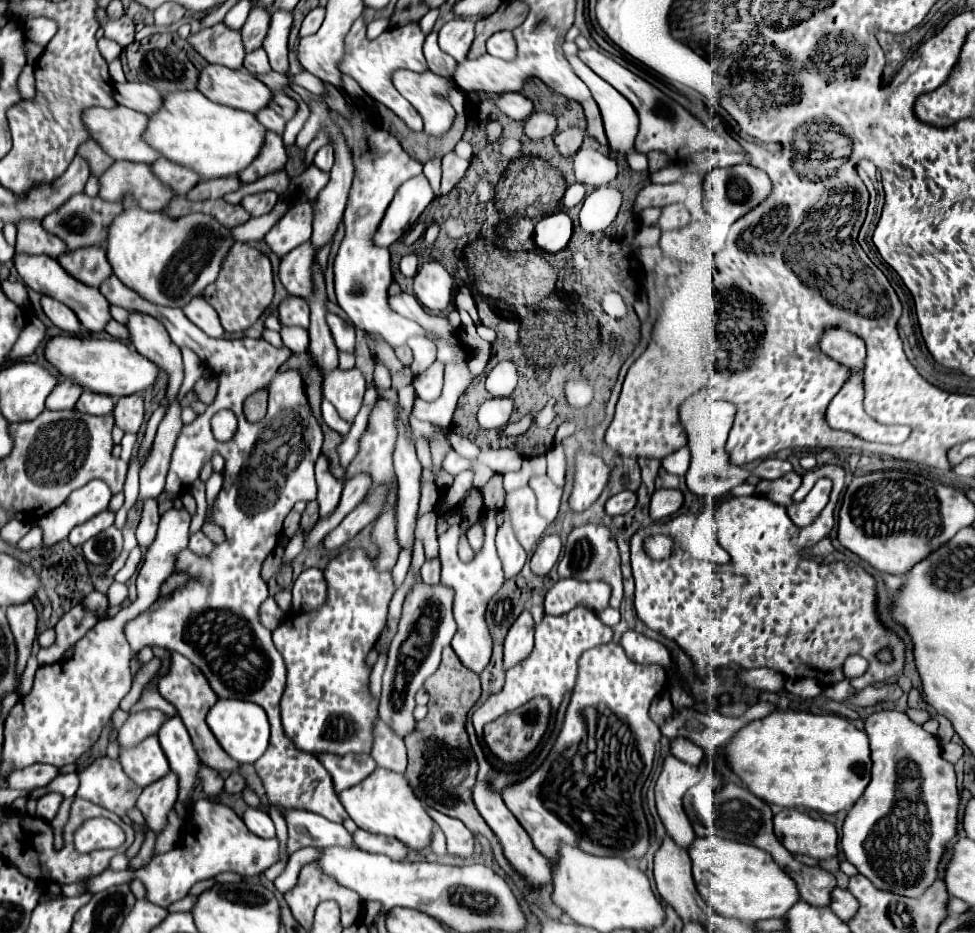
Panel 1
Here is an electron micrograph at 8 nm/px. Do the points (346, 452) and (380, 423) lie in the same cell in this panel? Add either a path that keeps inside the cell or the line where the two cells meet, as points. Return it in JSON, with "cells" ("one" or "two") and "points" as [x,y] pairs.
{"cells":"two","points":[[345,476],[347,475],[349,465],[359,454],[361,437],[363,437],[364,432],[368,429],[375,403]]}

